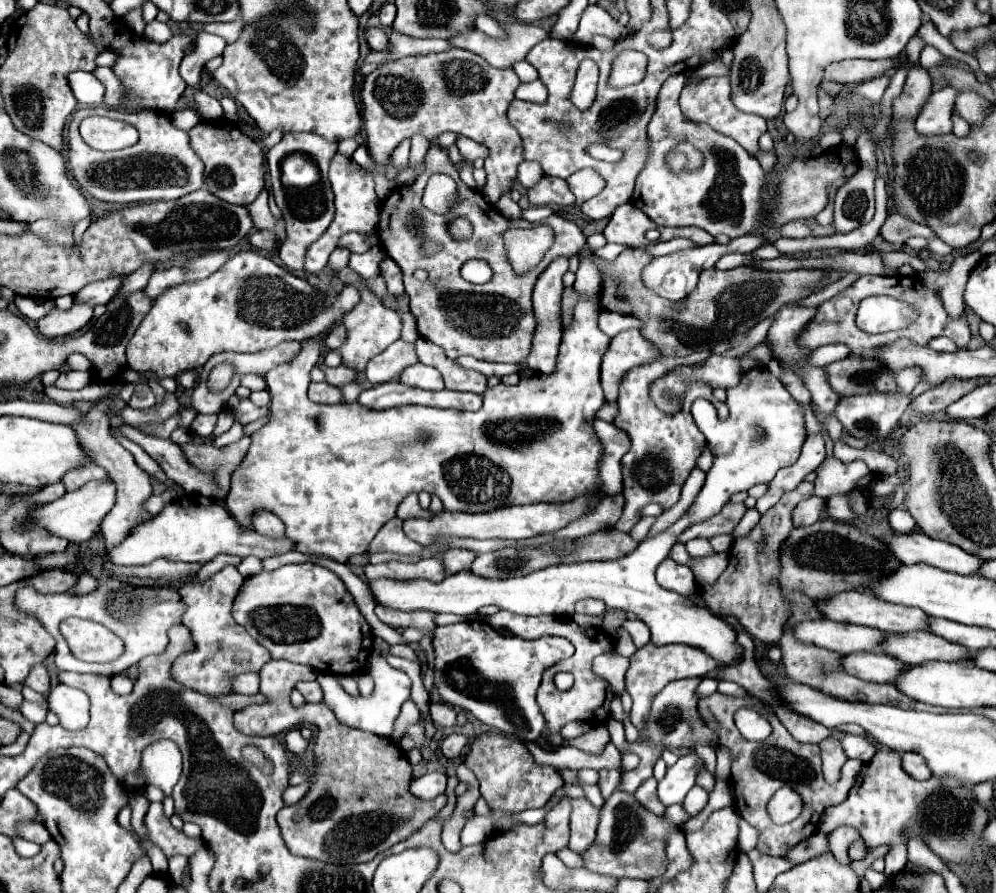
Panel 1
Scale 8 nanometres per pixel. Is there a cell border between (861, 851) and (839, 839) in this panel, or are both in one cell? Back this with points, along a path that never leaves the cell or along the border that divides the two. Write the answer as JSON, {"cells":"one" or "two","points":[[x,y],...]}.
{"cells":"two","points":[[851,861],[848,854],[848,849],[851,843],[854,843],[856,840],[858,840],[858,838],[861,837]]}

